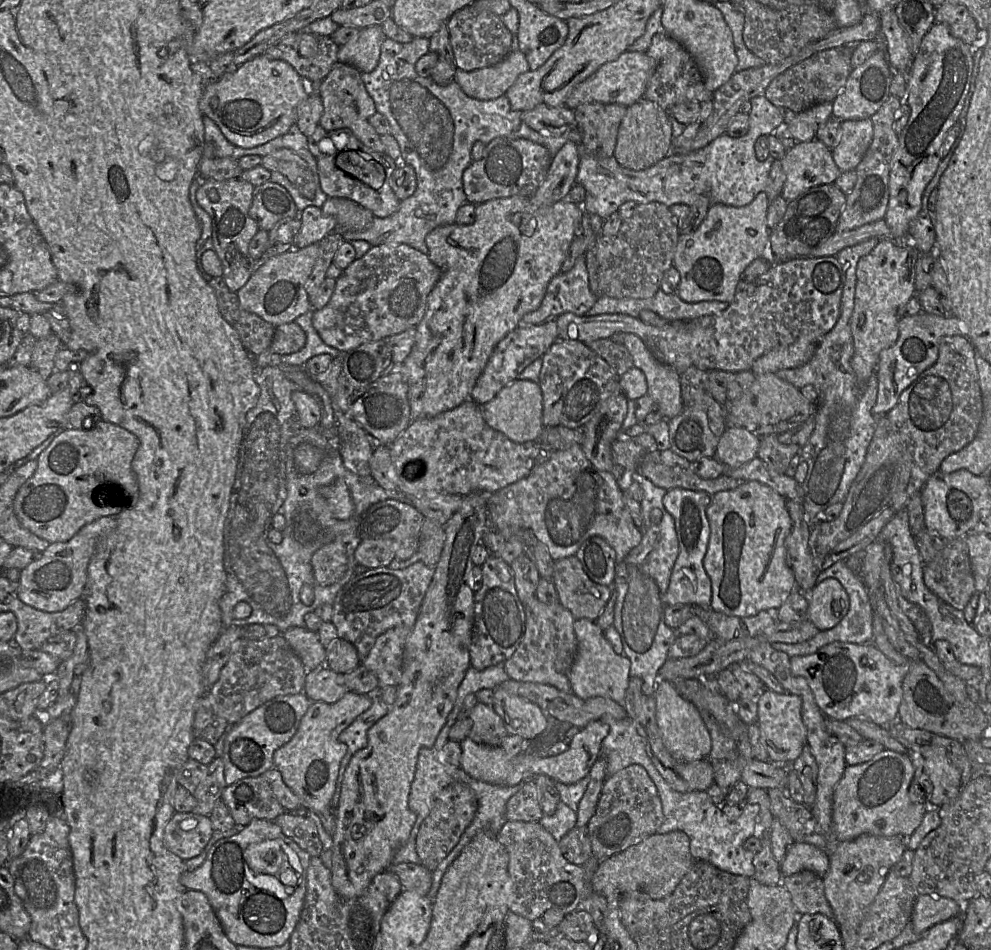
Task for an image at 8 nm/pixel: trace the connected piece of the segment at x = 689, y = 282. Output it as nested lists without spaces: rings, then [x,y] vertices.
[[[766,192],[758,193],[750,204],[743,207],[712,203],[708,209],[706,217],[694,232],[679,235],[673,257],[673,266],[680,274],[677,295],[681,300],[688,303],[721,301],[730,304],[732,302],[742,272],[752,261],[768,254],[768,205],[769,198]]]

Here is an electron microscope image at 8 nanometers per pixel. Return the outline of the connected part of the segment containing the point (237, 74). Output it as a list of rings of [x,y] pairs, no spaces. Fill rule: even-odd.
[[[261,54],[240,65],[235,72],[225,74],[217,82],[205,86],[199,107],[203,115],[211,118],[231,143],[250,148],[287,133],[297,123],[297,108],[311,94],[310,88],[288,62]]]

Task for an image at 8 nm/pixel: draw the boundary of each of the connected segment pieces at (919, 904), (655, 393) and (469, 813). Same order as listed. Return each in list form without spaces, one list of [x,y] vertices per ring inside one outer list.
[[[917,895],[911,916],[913,931],[924,934],[933,926],[961,916],[964,904],[949,898],[932,895]]]
[[[625,334],[623,344],[633,358],[634,367],[640,369],[645,374],[647,394],[659,406],[663,418],[670,420],[679,415],[683,410],[683,404],[681,399],[680,376],[676,369],[661,363],[647,348],[642,339],[635,334]]]
[[[452,782],[434,795],[431,810],[422,821],[416,837],[416,852],[423,866],[430,871],[436,869],[459,842],[461,835],[472,822],[477,807],[475,792],[466,783]]]

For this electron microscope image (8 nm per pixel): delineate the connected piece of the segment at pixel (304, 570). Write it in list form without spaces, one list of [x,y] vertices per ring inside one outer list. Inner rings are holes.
[[[311,309],[295,320],[295,323],[298,324],[306,334],[306,343],[301,350],[289,355],[274,354],[273,364],[263,369],[256,369],[256,382],[260,387],[260,396],[256,406],[247,413],[243,429],[243,439],[239,455],[239,468],[240,471],[242,471],[241,488],[239,492],[231,493],[229,511],[224,523],[223,561],[227,577],[225,592],[219,600],[222,624],[224,627],[246,626],[249,624],[272,624],[279,629],[280,634],[291,627],[306,627],[304,621],[305,614],[314,612],[318,606],[323,604],[333,605],[337,593],[355,576],[354,570],[358,564],[355,561],[354,553],[361,541],[358,536],[358,530],[357,533],[348,533],[348,539],[342,539],[348,556],[347,569],[344,575],[330,586],[321,586],[315,580],[311,557],[317,549],[331,542],[334,539],[334,534],[326,534],[322,528],[319,528],[319,532],[316,532],[316,536],[308,547],[294,545],[287,536],[283,537],[280,544],[274,544],[268,538],[268,533],[272,529],[273,517],[278,513],[287,497],[285,467],[287,444],[289,440],[302,429],[296,406],[292,400],[292,393],[298,390],[298,386],[285,377],[279,364],[303,367],[303,365],[314,356],[320,354],[329,354],[332,356],[331,364],[325,372],[310,377],[318,382],[331,398],[336,420],[336,430],[338,431],[339,451],[344,467],[359,477],[370,475],[369,460],[373,454],[375,442],[366,431],[358,425],[349,414],[344,413],[335,402],[338,379],[342,374],[343,353],[323,342],[318,332],[313,327],[313,313],[314,310]],[[304,585],[311,586],[314,591],[314,600],[310,605],[303,604],[300,599],[300,591]]]

